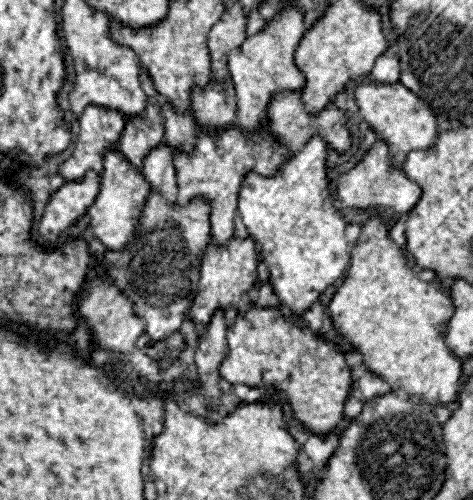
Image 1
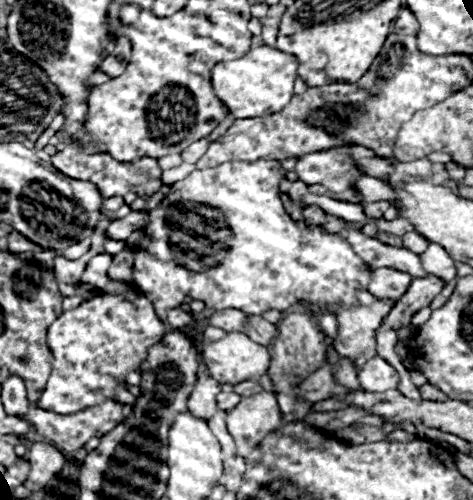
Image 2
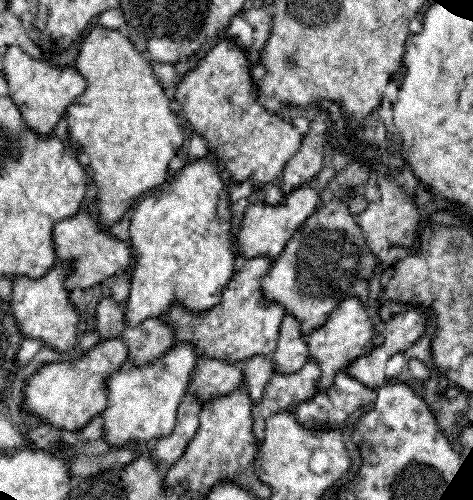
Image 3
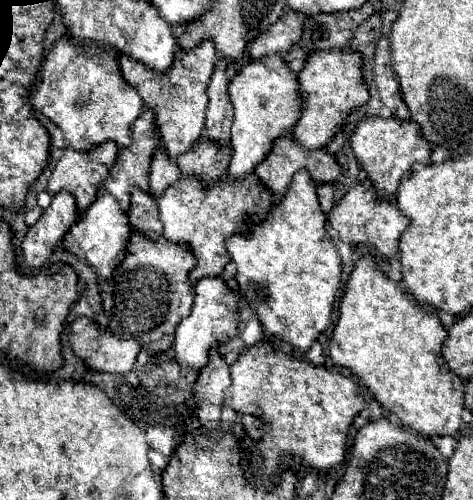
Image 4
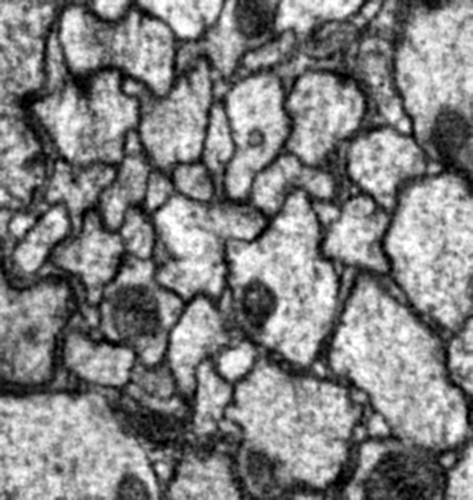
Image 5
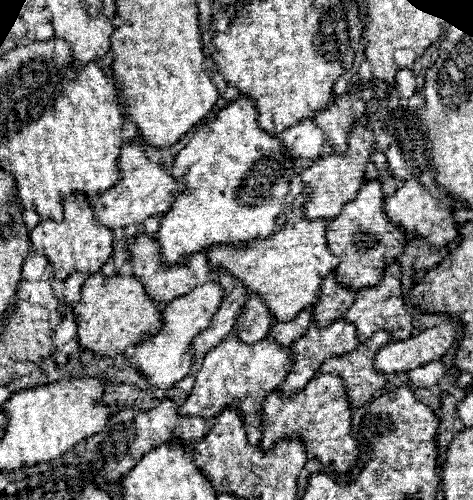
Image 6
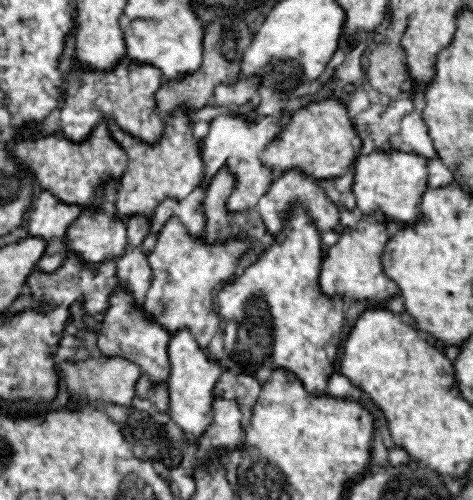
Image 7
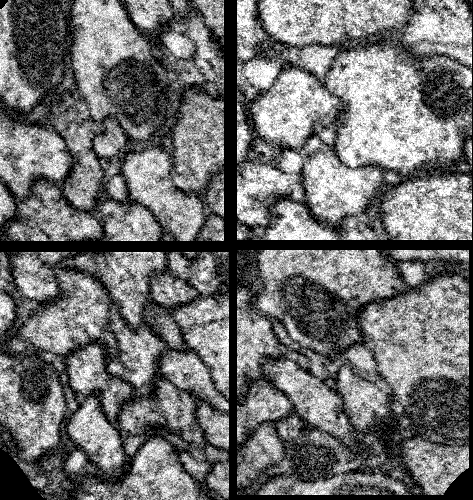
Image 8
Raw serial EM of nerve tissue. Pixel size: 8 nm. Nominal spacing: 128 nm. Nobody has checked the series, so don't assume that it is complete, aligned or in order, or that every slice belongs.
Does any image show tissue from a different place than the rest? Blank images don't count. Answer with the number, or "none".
2

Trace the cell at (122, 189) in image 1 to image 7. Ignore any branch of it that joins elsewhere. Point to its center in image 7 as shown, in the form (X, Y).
(74, 285)

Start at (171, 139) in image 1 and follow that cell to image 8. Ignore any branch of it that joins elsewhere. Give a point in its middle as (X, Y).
(159, 319)

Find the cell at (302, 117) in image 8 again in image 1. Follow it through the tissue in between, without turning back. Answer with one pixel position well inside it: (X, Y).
(406, 123)

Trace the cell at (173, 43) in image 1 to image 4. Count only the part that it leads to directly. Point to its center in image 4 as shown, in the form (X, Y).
(179, 97)

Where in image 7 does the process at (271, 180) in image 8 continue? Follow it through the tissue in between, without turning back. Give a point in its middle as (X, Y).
(292, 188)

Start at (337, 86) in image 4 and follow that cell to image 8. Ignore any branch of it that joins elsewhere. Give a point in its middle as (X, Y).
(205, 138)

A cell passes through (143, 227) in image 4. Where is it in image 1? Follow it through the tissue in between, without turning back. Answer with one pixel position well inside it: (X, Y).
(159, 168)

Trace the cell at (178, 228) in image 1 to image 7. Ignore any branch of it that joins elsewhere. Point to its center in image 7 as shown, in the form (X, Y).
(127, 333)

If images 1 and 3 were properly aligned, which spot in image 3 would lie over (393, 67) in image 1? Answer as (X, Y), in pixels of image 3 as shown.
(19, 369)

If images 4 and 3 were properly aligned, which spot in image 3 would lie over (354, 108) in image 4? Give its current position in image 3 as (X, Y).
(71, 347)

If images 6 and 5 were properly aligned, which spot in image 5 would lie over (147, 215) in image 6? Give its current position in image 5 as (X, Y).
(332, 236)

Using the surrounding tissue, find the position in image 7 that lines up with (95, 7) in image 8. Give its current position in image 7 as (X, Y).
(319, 8)

